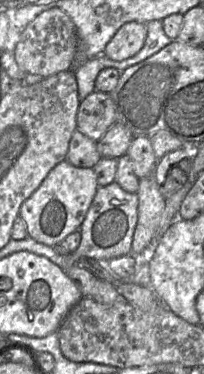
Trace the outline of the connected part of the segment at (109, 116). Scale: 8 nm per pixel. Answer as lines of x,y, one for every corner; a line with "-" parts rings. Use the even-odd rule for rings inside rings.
94,91
80,102
77,130
94,142
115,124
115,106
110,94

